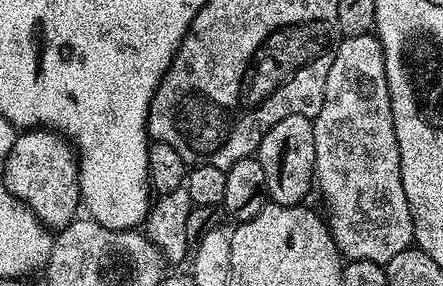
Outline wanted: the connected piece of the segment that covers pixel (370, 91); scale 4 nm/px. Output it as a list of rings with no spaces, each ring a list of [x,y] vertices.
[[[374,33],[343,38],[336,45],[333,64],[325,80],[325,100],[321,104],[321,112],[313,121],[315,182],[331,213],[329,229],[335,246],[344,259],[373,260],[386,264],[397,256],[397,252],[412,245],[415,233],[409,200],[405,200],[405,184],[401,184],[401,156],[385,76],[385,56]]]

